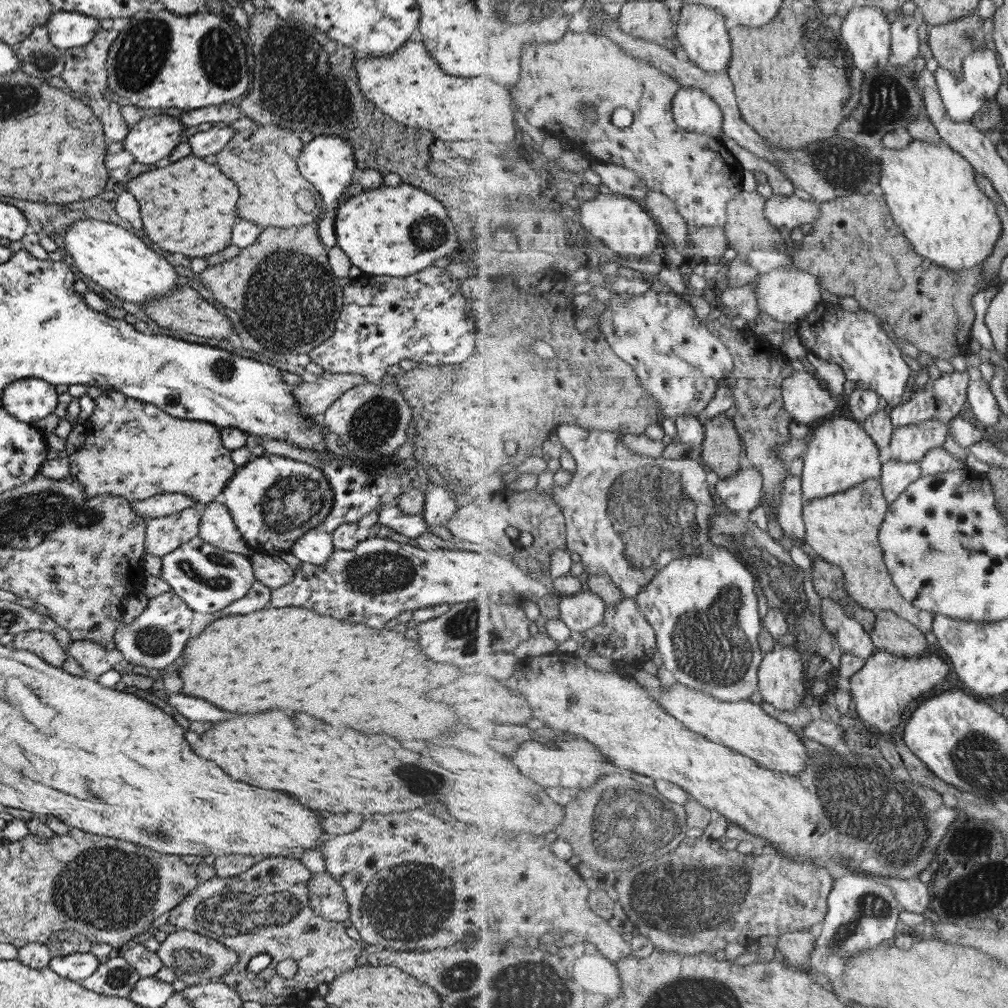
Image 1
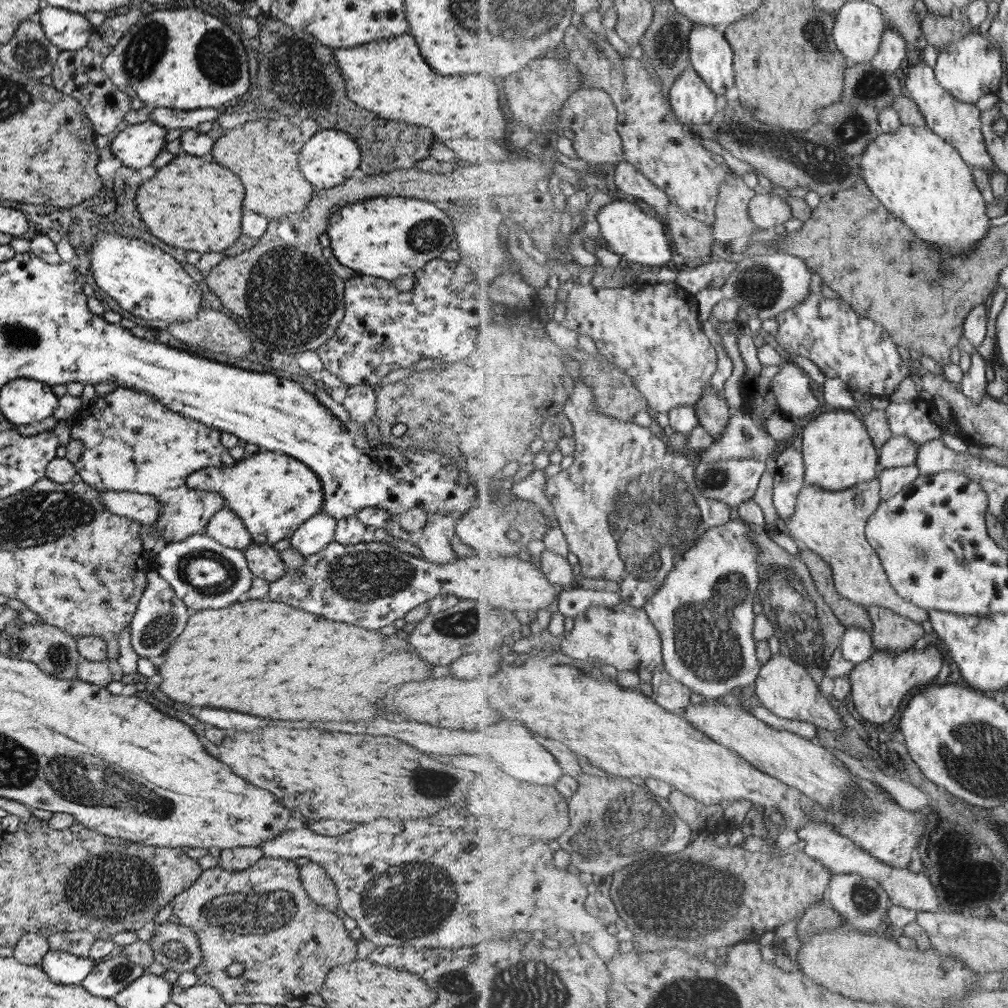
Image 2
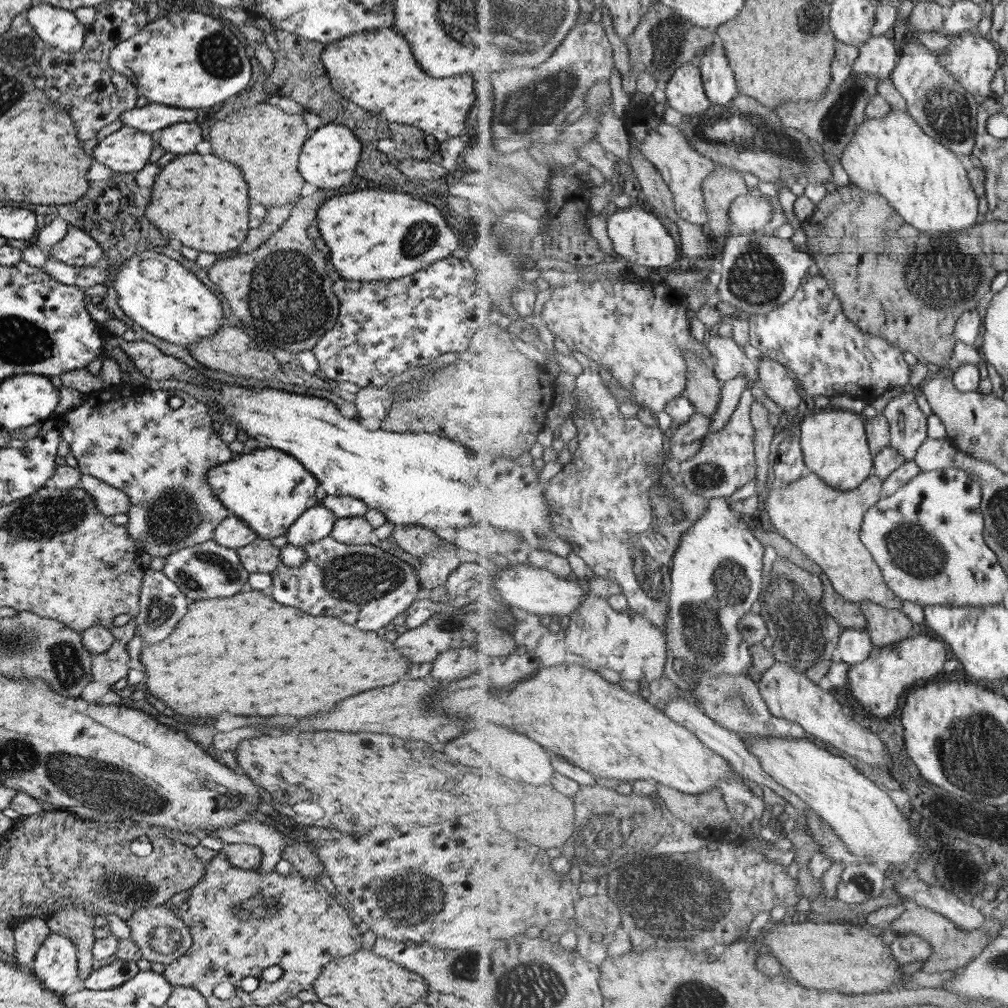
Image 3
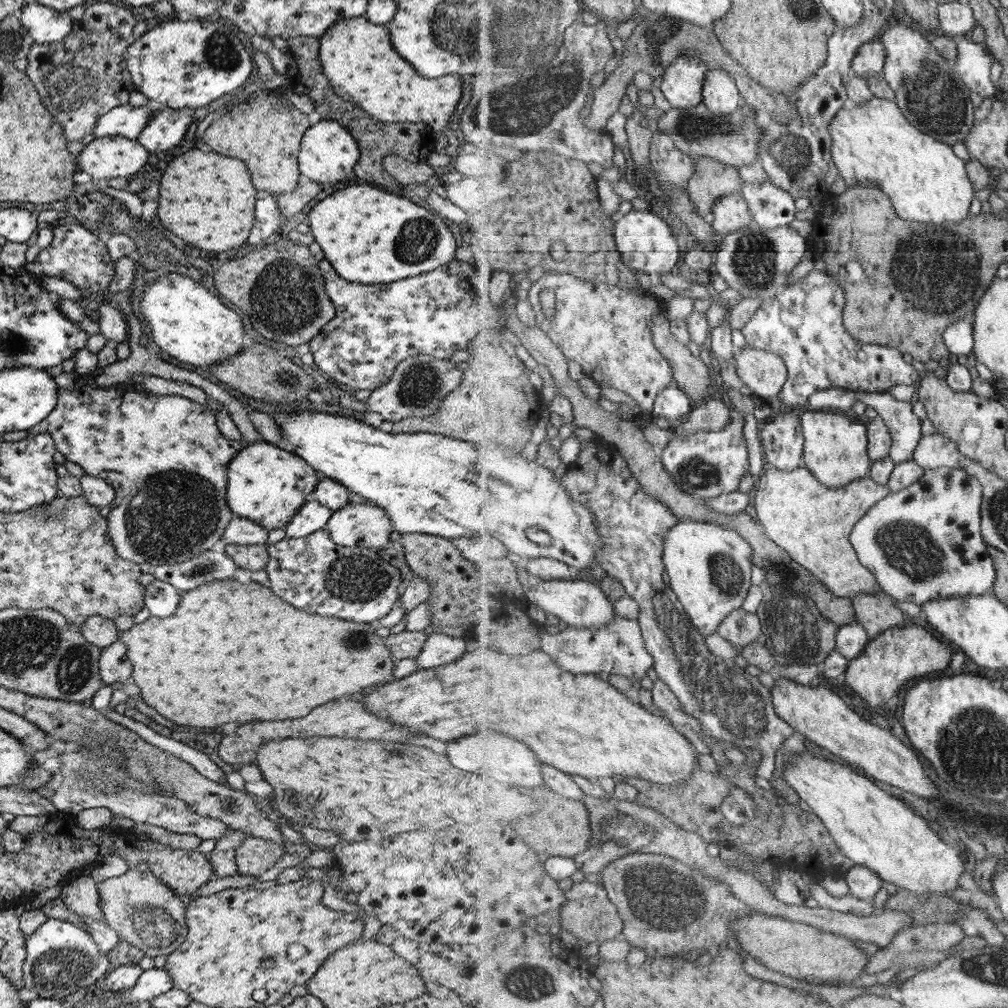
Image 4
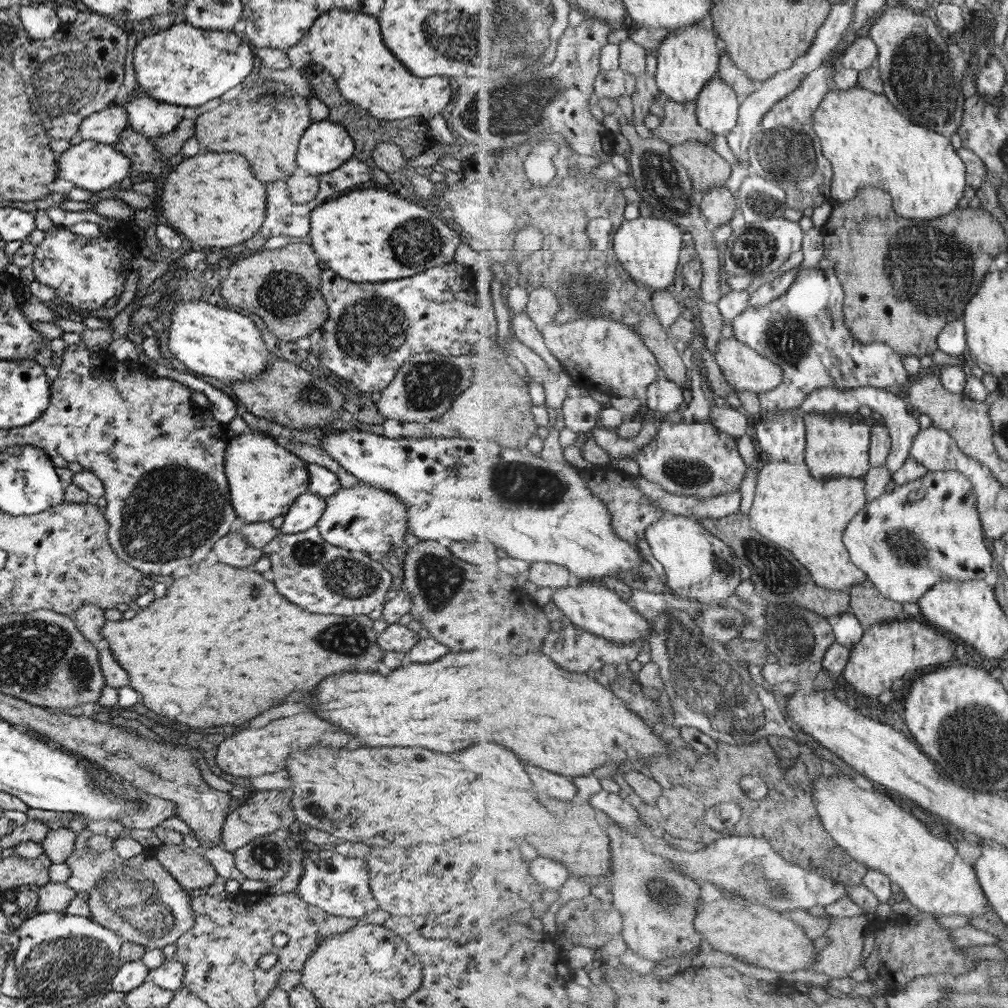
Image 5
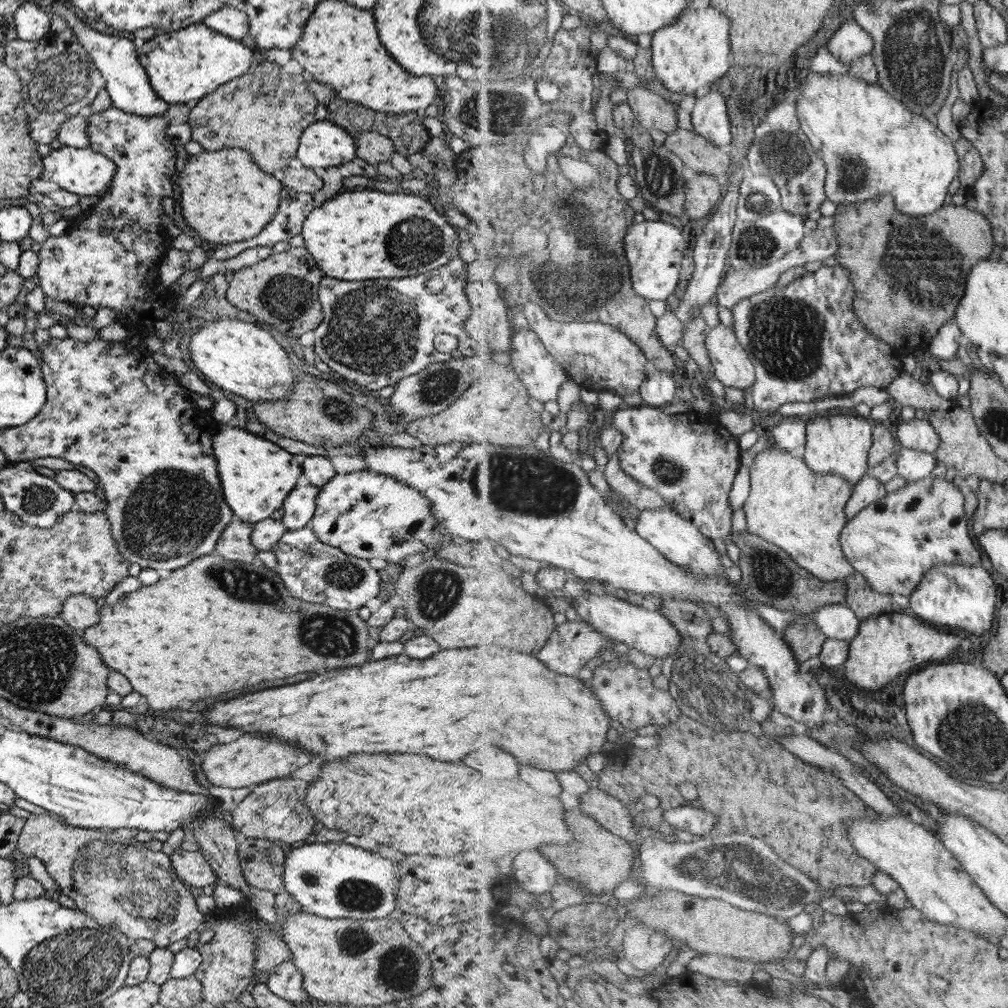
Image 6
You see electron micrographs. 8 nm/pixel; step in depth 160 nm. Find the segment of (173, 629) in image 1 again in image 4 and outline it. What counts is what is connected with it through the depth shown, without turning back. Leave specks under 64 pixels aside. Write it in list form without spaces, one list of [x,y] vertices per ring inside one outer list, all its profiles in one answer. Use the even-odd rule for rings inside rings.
[[[155,579],[144,588],[144,606],[148,608],[151,617],[169,616],[173,614],[180,594],[181,591],[175,587]]]

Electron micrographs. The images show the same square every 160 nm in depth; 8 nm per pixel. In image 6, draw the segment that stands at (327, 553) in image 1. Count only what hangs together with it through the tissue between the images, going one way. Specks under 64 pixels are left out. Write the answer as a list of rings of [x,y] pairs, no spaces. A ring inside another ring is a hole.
[[[300,481],[283,499],[283,514],[280,521],[286,530],[297,530],[307,526],[315,510],[315,497],[318,488],[305,481]]]

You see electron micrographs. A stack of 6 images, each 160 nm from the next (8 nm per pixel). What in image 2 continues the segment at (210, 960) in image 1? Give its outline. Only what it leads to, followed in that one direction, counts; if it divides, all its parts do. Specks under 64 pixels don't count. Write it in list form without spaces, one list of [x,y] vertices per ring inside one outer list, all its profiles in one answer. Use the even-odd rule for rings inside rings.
[[[172,919],[155,925],[147,943],[154,961],[178,974],[192,972],[202,961],[196,934]]]

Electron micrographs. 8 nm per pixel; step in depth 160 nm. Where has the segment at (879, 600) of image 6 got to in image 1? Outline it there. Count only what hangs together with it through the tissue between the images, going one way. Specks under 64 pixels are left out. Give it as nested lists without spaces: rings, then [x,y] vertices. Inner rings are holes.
[[[892,610],[877,612],[877,621],[872,632],[878,651],[885,650],[903,657],[921,657],[928,654],[925,651],[925,633]]]

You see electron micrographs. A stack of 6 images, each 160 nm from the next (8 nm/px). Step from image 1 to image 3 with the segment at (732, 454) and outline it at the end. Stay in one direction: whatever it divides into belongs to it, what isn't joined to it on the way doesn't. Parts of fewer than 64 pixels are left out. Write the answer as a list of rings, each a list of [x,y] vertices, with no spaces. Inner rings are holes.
[[[687,353],[686,356],[690,368],[690,380],[687,381],[685,396],[692,402],[697,412],[704,415],[714,415],[722,400],[723,383],[716,378],[713,368],[706,365],[703,359],[697,358],[697,355],[693,353]]]

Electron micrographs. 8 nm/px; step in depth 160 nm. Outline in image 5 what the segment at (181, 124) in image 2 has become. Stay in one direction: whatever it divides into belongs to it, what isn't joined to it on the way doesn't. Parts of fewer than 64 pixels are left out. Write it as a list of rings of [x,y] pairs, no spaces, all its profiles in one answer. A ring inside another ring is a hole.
[[[109,106],[95,111],[79,123],[77,134],[81,140],[111,144],[128,125],[123,106]]]

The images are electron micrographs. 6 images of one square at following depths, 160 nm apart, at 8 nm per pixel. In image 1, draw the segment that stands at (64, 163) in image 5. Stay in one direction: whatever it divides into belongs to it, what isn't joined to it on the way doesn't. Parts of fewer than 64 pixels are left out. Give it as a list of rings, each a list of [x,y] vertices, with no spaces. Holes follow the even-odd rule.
[[[159,113],[142,118],[128,128],[122,148],[133,156],[135,162],[153,164],[155,160],[168,156],[181,142],[184,130],[177,113]]]

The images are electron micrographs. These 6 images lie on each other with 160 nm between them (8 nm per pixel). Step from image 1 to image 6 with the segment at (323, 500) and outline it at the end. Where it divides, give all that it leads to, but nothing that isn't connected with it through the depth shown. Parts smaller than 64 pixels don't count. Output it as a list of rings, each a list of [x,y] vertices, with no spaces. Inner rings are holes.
[[[221,427],[211,448],[224,501],[243,522],[254,523],[277,510],[287,493],[302,478],[293,455],[275,444],[239,427]]]

